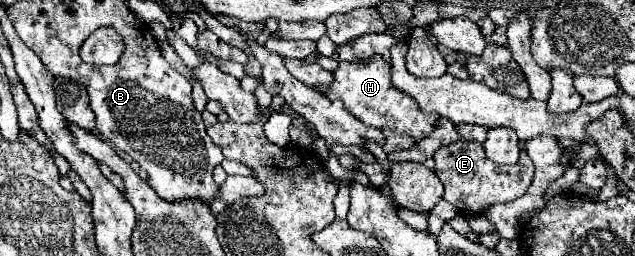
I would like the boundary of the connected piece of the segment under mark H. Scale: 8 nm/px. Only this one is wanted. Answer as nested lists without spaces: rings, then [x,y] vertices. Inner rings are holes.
[[[379,55],[363,63],[339,63],[339,67],[333,71],[333,83],[329,91],[325,91],[325,95],[329,99],[341,99],[347,111],[351,111],[351,115],[355,115],[363,123],[377,129],[389,127],[395,133],[413,137],[415,143],[429,135],[439,121],[439,115],[425,115],[415,99],[391,87],[391,65]]]

